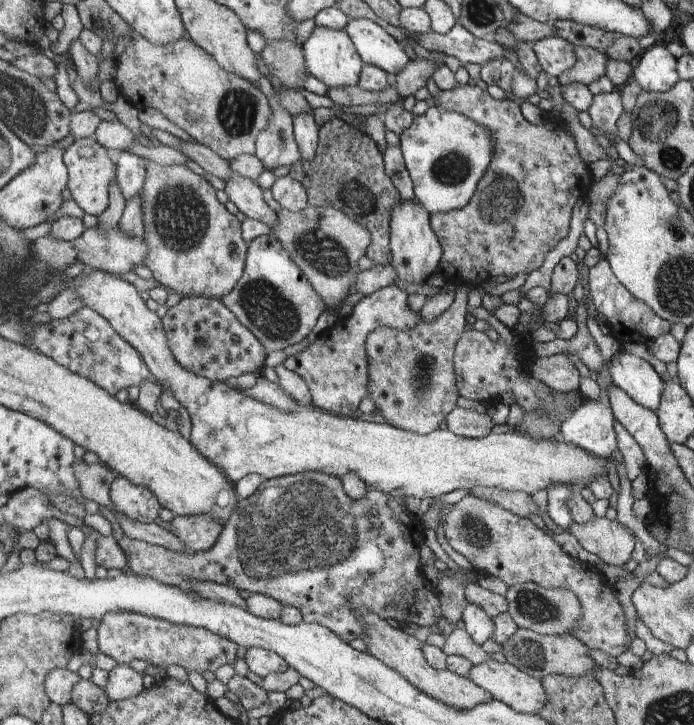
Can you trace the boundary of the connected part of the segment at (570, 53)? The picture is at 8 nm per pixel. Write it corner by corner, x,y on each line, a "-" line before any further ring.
556,34
536,41
533,43
533,49
543,70
552,76
570,70
577,61
575,46

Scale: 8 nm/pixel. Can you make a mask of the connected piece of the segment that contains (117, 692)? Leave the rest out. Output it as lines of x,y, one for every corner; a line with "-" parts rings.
118,664
109,672
109,681
104,689
110,701
135,697
143,691
142,675
129,664

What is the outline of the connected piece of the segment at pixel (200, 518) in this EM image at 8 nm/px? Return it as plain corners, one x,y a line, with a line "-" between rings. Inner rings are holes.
177,515
171,521
172,532
192,551
207,551
215,546
223,532
223,524
212,515

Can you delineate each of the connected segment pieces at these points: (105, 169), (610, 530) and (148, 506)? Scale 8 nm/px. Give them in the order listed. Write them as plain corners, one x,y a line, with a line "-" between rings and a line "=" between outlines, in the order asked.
86,137
75,139
66,148
63,161
70,173
67,188
71,192
71,198
85,213
92,214
92,216
102,215
104,210
108,208
108,186
118,174
118,166
116,166
113,152
109,151
106,146
101,145
94,137
=
592,517
584,524
572,522
566,530
574,534
578,542
600,560
614,566
632,563
633,534
617,520
=
117,476
109,495
113,508
123,517
139,523
154,523
161,508
155,493
146,487
132,484
127,477

